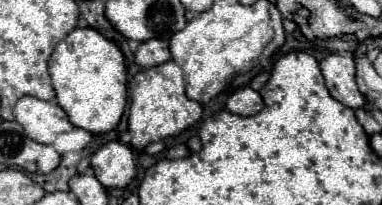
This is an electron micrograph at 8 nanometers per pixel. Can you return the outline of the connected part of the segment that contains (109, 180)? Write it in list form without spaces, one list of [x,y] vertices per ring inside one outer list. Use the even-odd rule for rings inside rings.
[[[109,141],[99,147],[91,157],[91,165],[95,169],[95,177],[107,189],[121,189],[135,177],[133,151],[119,141]]]

